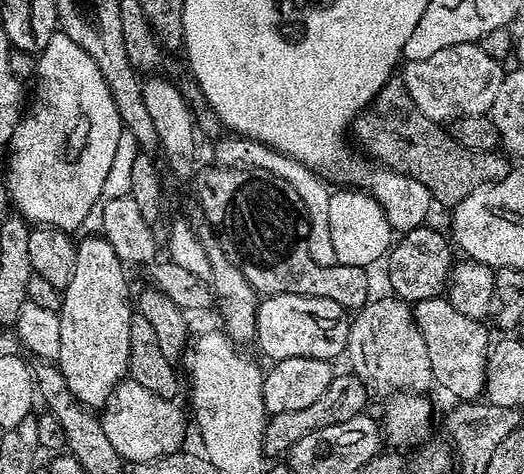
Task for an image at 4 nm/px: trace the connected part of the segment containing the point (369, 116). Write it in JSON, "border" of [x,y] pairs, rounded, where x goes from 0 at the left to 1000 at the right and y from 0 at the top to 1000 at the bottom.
{"border":[[[739,179],[727,190],[708,230],[695,236],[677,268],[677,285],[681,276],[691,306],[704,310],[702,325],[714,338],[735,344],[750,340],[742,335],[756,331],[760,310],[767,319],[763,359],[819,397],[828,422],[836,430],[851,428],[857,441],[882,428],[910,395],[958,376],[966,352],[947,316],[899,316],[872,295],[870,283],[857,278],[855,285],[840,257],[815,249],[781,198],[775,198],[771,181],[750,181]]]}

